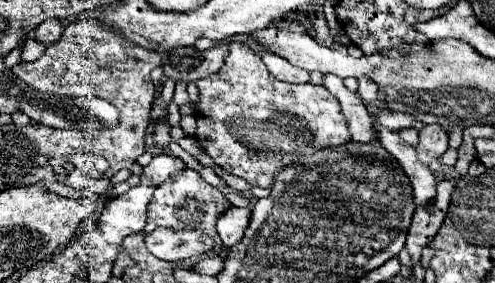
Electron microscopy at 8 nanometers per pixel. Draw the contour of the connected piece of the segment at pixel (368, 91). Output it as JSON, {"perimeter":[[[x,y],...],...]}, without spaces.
{"perimeter":[[[360,77],[358,79],[358,95],[362,97],[362,101],[366,101],[368,105],[376,101],[378,97],[378,85],[370,79],[370,77]]]}

